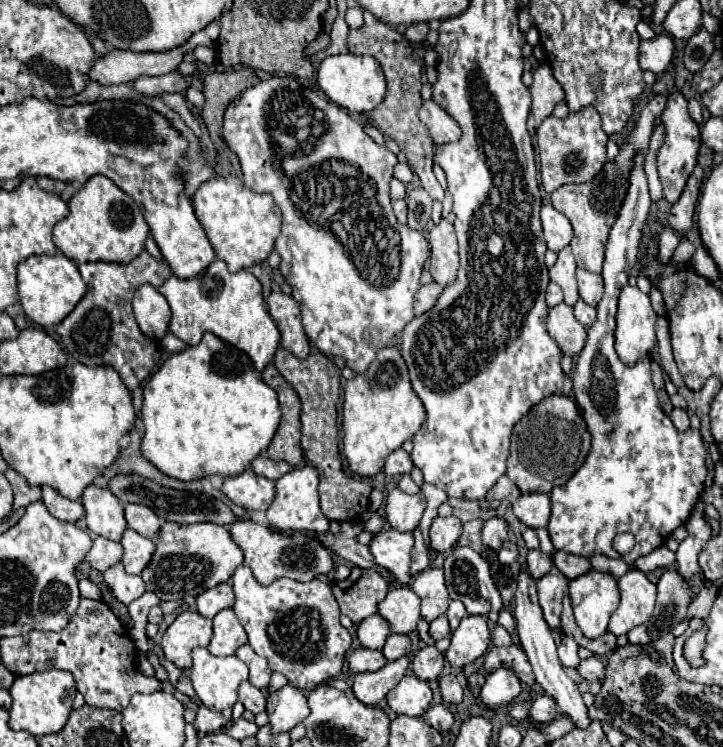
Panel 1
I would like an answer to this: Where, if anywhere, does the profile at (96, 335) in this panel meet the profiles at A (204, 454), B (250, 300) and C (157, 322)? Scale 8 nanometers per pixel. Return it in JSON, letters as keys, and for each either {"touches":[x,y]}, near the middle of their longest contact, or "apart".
{"A":{"touches":[150,375]},"B":{"touches":[165,280]},"C":{"touches":[134,315]}}

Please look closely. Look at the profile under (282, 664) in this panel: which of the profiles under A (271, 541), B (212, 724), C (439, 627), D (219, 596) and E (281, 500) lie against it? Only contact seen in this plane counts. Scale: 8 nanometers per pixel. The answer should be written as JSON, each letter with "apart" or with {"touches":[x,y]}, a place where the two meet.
{"A":{"touches":[276,579]},"B":"apart","C":"apart","D":{"touches":[232,592]},"E":"apart"}

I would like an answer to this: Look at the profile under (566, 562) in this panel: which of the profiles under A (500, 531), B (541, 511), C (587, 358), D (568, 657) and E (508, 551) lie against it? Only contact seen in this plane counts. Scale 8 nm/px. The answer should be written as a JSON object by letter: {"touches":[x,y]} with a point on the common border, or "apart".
{"A":"apart","B":"apart","C":{"touches":[572,554]},"D":"apart","E":"apart"}

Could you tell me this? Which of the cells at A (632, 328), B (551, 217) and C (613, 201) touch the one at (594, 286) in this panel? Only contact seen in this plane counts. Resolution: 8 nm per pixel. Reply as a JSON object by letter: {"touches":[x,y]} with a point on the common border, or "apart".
{"A":"apart","B":"apart","C":{"touches":[588,270]}}

